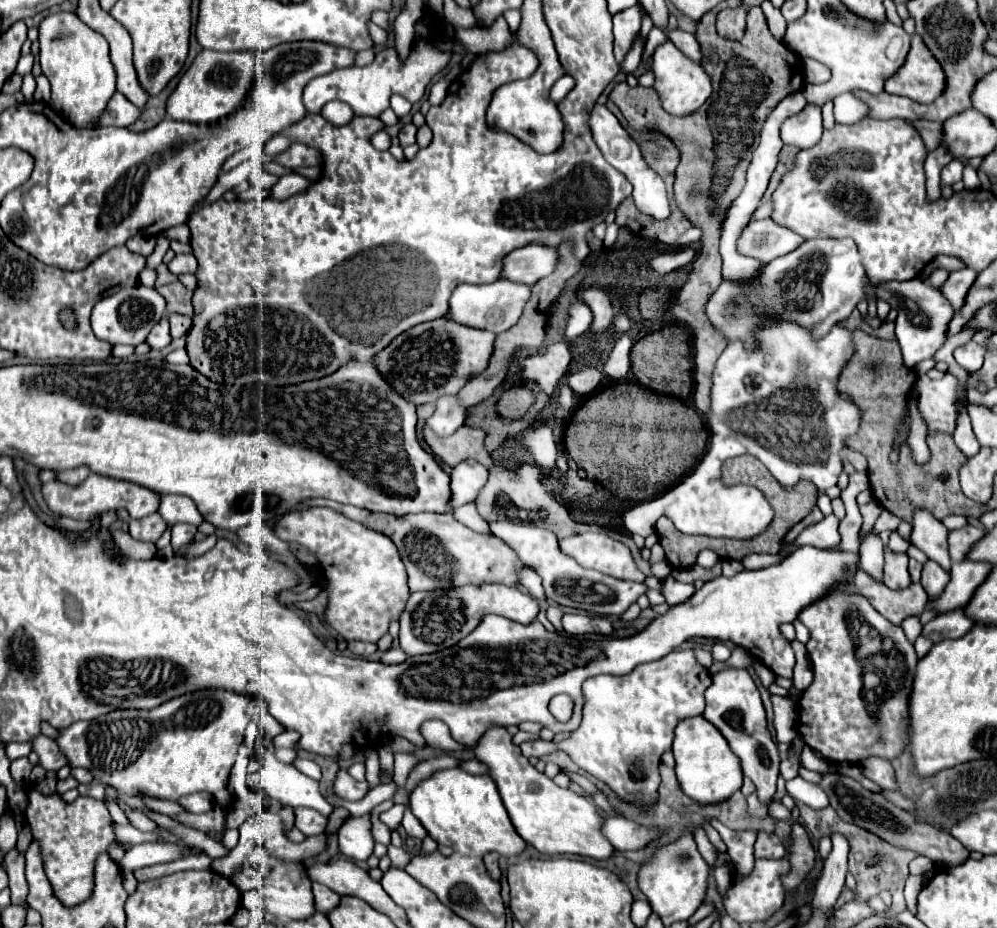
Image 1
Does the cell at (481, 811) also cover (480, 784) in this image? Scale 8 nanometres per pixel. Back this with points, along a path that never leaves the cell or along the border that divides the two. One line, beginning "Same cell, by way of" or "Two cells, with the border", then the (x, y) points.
Same cell, by way of (476, 808)

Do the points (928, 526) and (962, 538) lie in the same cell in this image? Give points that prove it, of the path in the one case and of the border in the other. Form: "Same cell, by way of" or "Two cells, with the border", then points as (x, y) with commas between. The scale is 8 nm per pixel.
Two cells, with the border (950, 532), (948, 536), (948, 550), (950, 560), (952, 561), (952, 563)

